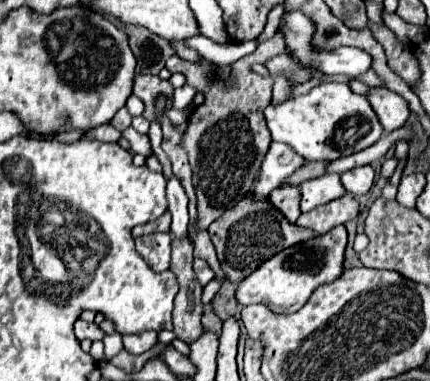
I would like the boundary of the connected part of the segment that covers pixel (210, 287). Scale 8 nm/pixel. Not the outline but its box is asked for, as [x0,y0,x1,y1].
[201,277,226,305]

